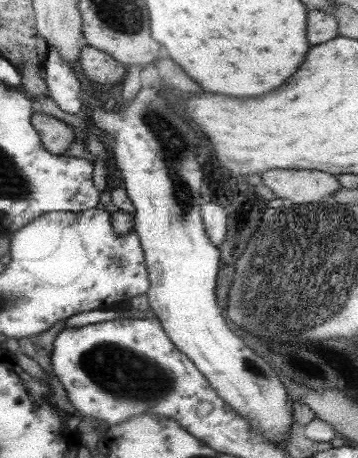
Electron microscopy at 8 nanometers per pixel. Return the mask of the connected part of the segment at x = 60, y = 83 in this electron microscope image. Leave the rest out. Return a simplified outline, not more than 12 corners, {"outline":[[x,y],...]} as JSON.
{"outline":[[48,46],[43,62],[50,100],[63,112],[82,108],[82,82]]}

